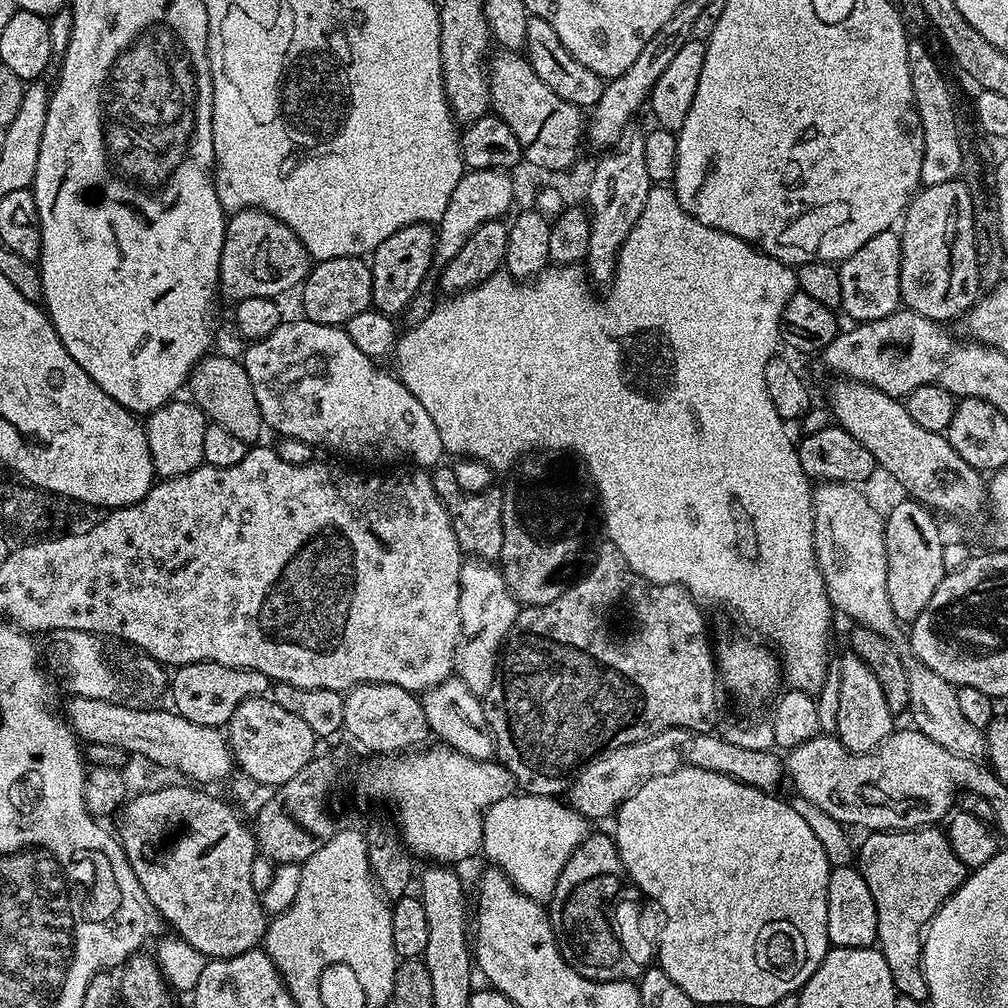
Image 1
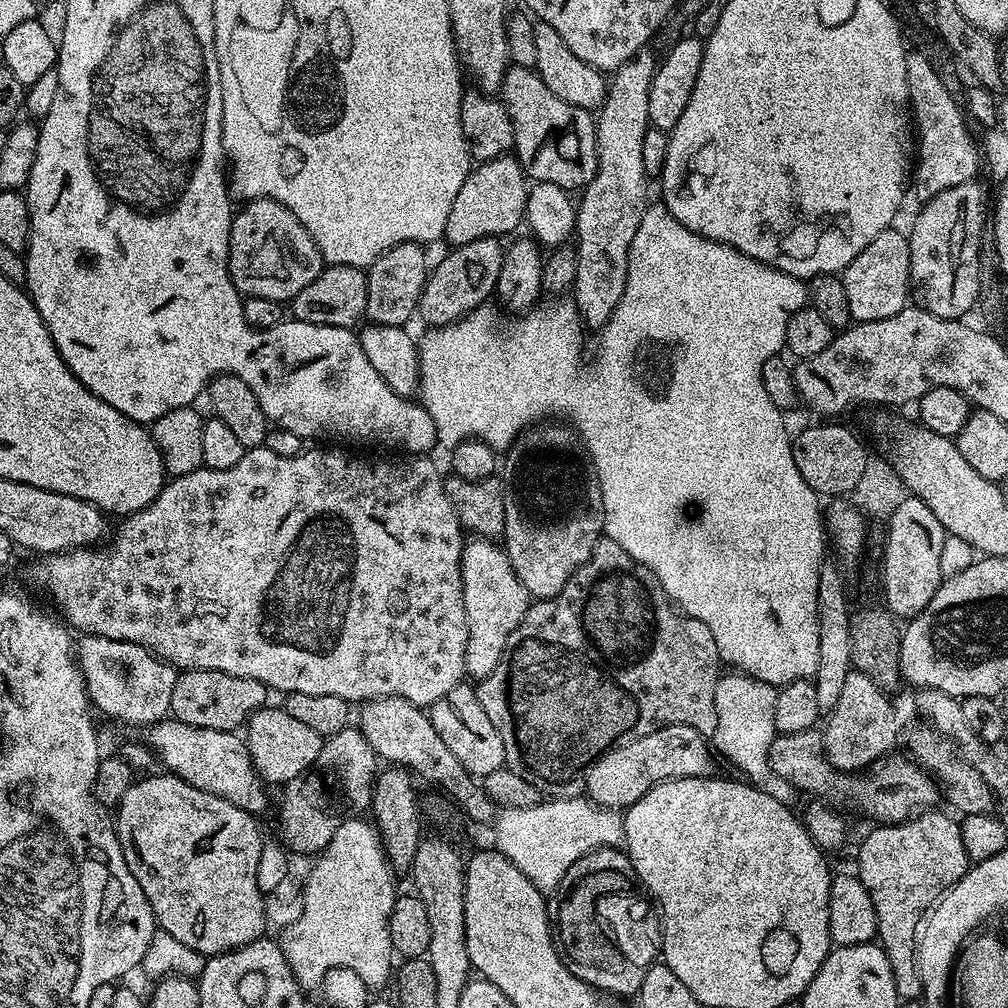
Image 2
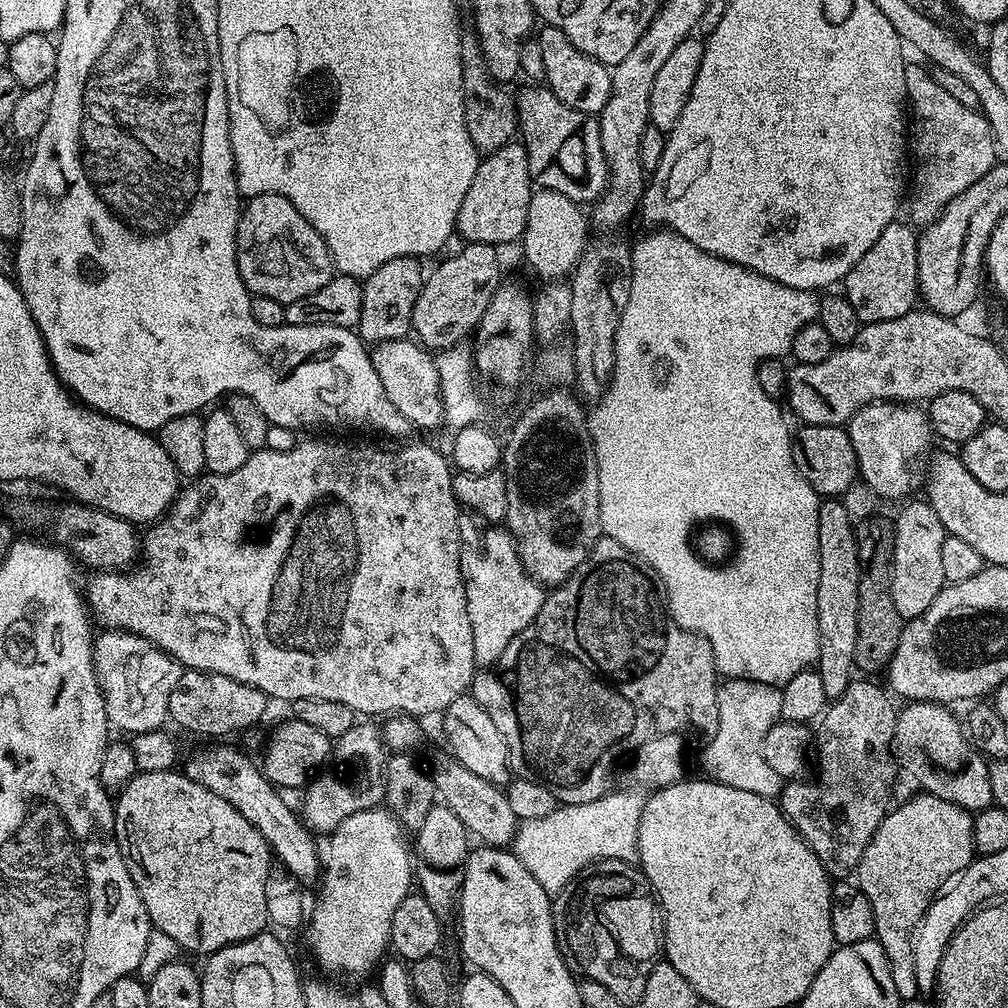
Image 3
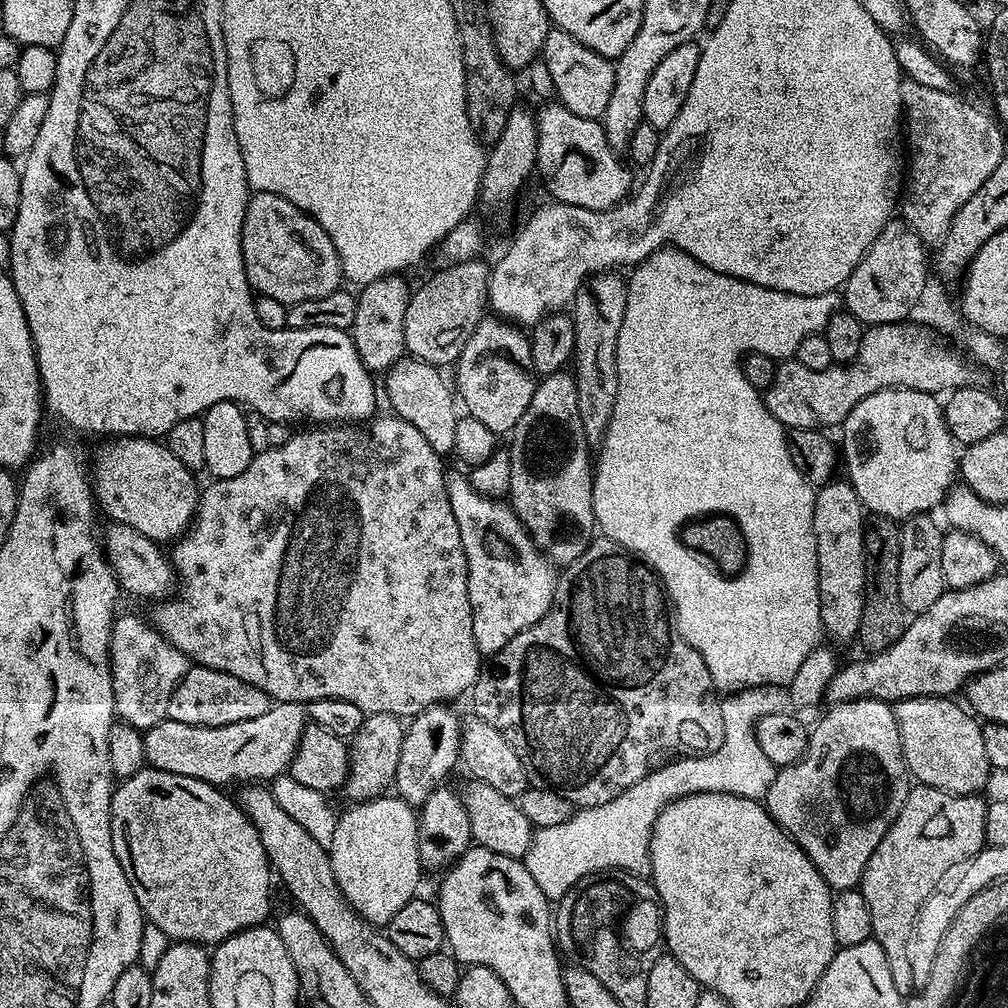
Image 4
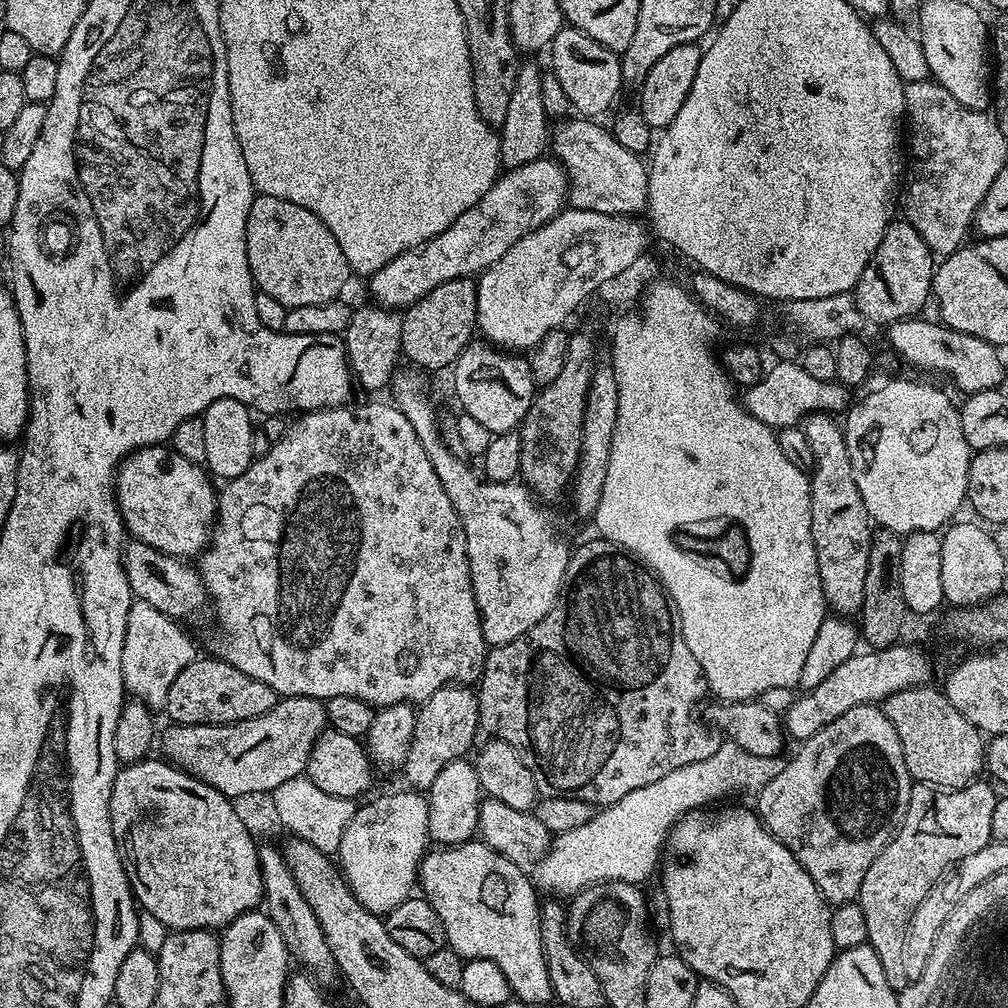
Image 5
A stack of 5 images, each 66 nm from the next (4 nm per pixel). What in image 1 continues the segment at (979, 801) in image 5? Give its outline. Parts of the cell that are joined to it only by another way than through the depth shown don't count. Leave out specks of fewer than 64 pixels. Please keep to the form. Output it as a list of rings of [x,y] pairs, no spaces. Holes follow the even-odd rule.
[[[936,826],[906,828],[903,832],[868,832],[865,837],[865,840],[858,844],[858,867],[862,878],[866,878],[866,886],[870,886],[874,910],[878,914],[876,944],[886,958],[886,966],[890,966],[890,978],[897,993],[906,998],[927,1001],[928,987],[924,971],[920,969],[922,937],[946,898],[953,896],[964,884],[965,866],[958,854],[954,854],[947,835]]]

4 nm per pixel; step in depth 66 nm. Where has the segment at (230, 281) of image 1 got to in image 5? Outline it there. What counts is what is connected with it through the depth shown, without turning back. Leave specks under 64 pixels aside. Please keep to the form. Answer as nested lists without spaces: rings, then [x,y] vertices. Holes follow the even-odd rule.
[[[257,195],[246,218],[246,258],[252,282],[288,309],[318,306],[341,295],[350,269],[338,238],[306,206],[294,206],[286,198]]]

